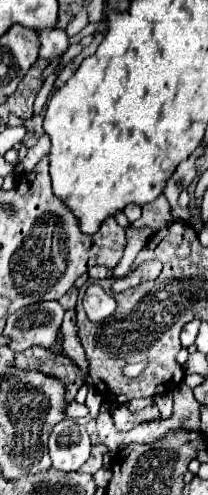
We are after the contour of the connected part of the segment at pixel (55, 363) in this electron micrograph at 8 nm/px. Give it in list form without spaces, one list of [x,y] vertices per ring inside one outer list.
[[[32,347],[26,351],[16,353],[16,367],[18,369],[34,369],[44,375],[50,375],[54,379],[60,379],[66,385],[64,399],[67,402],[73,401],[76,393],[84,385],[84,377],[76,365],[66,355],[54,355],[50,349],[44,347]]]

